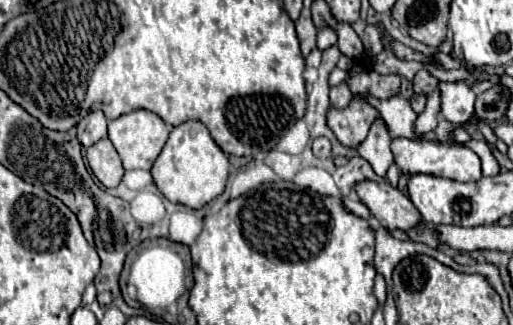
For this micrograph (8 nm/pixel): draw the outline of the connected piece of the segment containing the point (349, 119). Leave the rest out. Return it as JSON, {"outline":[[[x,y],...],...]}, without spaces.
{"outline":[[[355,94],[351,104],[347,108],[329,108],[329,128],[333,128],[333,134],[341,144],[347,148],[357,148],[361,140],[365,140],[365,132],[369,132],[369,124],[377,120],[379,110],[367,102],[371,94]]]}

